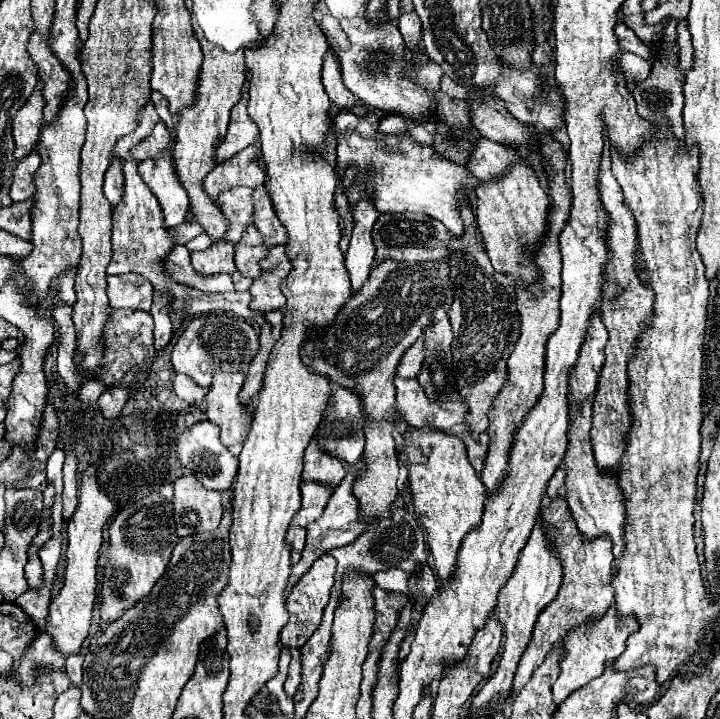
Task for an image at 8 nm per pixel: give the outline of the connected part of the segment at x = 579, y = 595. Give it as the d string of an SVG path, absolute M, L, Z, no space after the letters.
M553 498L551 502L547 502L547 506L543 508L543 520L545 520L545 532L549 532L551 544L563 562L563 584L559 588L557 598L539 614L527 650L523 652L517 664L513 692L517 692L529 682L533 670L545 660L545 656L551 652L557 640L565 638L571 628L579 624L587 624L591 616L605 614L607 608L613 604L613 576L617 568L615 568L615 558L611 554L609 536L597 536L597 540L585 540L585 536L577 532L577 524L573 524L573 516L569 516L569 506L565 498Z

